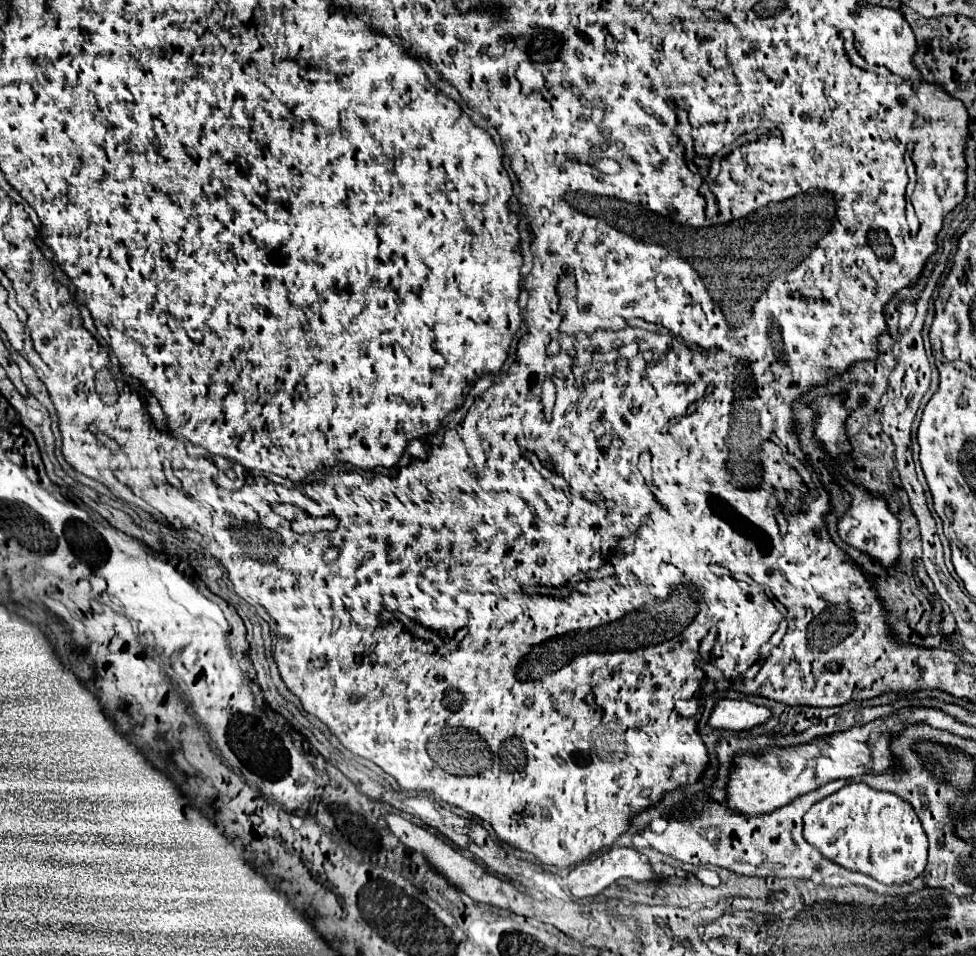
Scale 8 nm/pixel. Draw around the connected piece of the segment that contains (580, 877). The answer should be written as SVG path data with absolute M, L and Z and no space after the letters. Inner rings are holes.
M611 847L605 853L599 853L587 861L583 861L575 869L571 869L571 873L567 875L567 887L573 893L573 897L577 897L577 899L597 897L603 893L605 887L609 887L613 881L617 881L621 877L629 877L629 879L637 879L637 881L651 879L653 871L651 871L647 857L643 857L639 851L635 851L631 847Z

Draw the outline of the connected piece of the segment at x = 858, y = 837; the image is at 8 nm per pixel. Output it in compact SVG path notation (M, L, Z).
M865 783L847 785L839 791L835 791L833 795L825 797L817 805L813 805L809 809L809 813L805 813L803 823L805 823L803 837L813 847L817 847L829 861L833 861L849 871L869 875L885 885L911 883L915 877L919 877L923 873L923 869L927 865L929 841L927 841L927 835L925 835L925 829L923 829L919 817L915 815L915 809L911 809L911 805L907 805L907 801L903 801L901 797L885 793L885 791L875 791Z

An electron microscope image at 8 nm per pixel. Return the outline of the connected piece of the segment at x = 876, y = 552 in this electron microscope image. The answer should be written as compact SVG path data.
M839 479L841 487L845 487L853 495L851 509L845 513L845 517L839 521L839 535L843 541L849 545L869 553L881 565L885 567L895 567L897 557L899 557L899 521L893 517L893 513L887 509L885 499L873 499L865 489L853 485L847 479Z

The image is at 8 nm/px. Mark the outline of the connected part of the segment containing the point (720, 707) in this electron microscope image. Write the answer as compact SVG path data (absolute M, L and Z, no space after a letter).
M719 699L713 705L709 725L715 729L729 729L729 731L745 731L753 725L761 725L771 717L769 709L753 705L749 701L737 699Z

